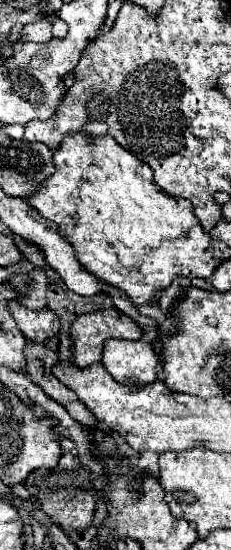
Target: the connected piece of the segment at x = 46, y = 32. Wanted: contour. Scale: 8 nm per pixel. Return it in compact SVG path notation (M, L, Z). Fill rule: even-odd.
M42 18L34 24L26 24L18 36L20 42L48 42L52 38L52 22Z

